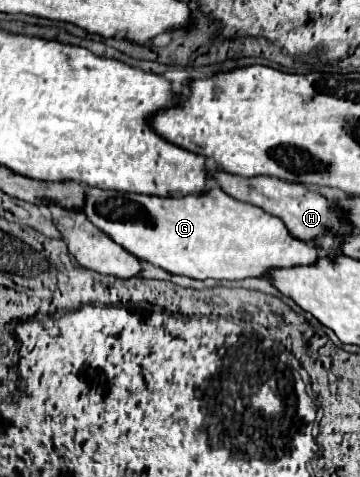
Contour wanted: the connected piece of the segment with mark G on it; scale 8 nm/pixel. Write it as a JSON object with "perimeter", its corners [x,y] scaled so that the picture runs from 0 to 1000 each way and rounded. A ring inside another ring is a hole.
{"perimeter":[[[606,390],[578,407],[511,415],[244,394],[233,444],[261,474],[378,541],[544,587],[744,583],[761,562],[861,558],[883,545],[883,520],[817,499],[778,457],[622,407]]]}

